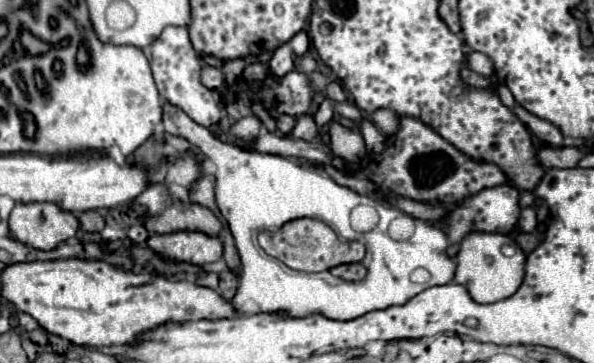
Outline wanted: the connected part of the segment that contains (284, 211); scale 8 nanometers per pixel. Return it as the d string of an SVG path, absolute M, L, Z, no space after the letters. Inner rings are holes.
M166 105L164 107L164 129L172 135L184 137L186 141L190 141L190 145L198 147L206 160L203 164L203 171L214 175L215 177L215 199L218 203L220 213L224 215L224 219L230 225L230 231L234 235L236 241L236 249L240 253L242 259L242 273L240 273L240 285L238 285L238 293L232 297L232 305L236 309L238 315L256 315L256 313L278 313L282 311L286 317L310 317L314 313L320 313L328 319L356 319L358 315L364 315L366 311L376 311L376 309L386 309L390 305L402 305L406 303L406 299L410 299L410 295L418 295L420 291L424 291L426 287L432 285L442 285L442 283L450 283L454 279L454 267L456 263L444 253L448 247L448 237L446 233L428 223L428 221L416 221L416 231L410 239L406 241L394 241L388 235L388 225L392 219L396 219L398 215L402 215L402 211L398 211L396 207L388 207L382 205L378 199L370 197L370 195L358 195L356 191L342 187L338 183L334 183L328 175L324 175L322 171L314 169L314 167L302 167L298 163L294 163L292 159L280 157L280 155L270 155L270 153L258 153L252 149L244 149L232 143L224 143L220 139L216 139L212 135L210 129L194 123L182 109L174 107L174 105ZM356 205L372 205L376 207L378 215L380 215L380 223L374 227L374 231L368 233L356 233L350 227L350 213ZM294 219L320 219L324 221L328 227L334 229L334 233L338 233L340 239L346 237L346 241L360 241L366 247L366 277L362 281L344 281L338 279L330 273L329 270L318 273L306 273L302 271L292 271L288 269L284 263L280 263L278 259L270 257L260 245L258 245L258 235L262 231L270 231L270 229L278 229L288 221ZM416 269L426 269L430 273L430 279L424 283L414 283L412 281L412 273Z

